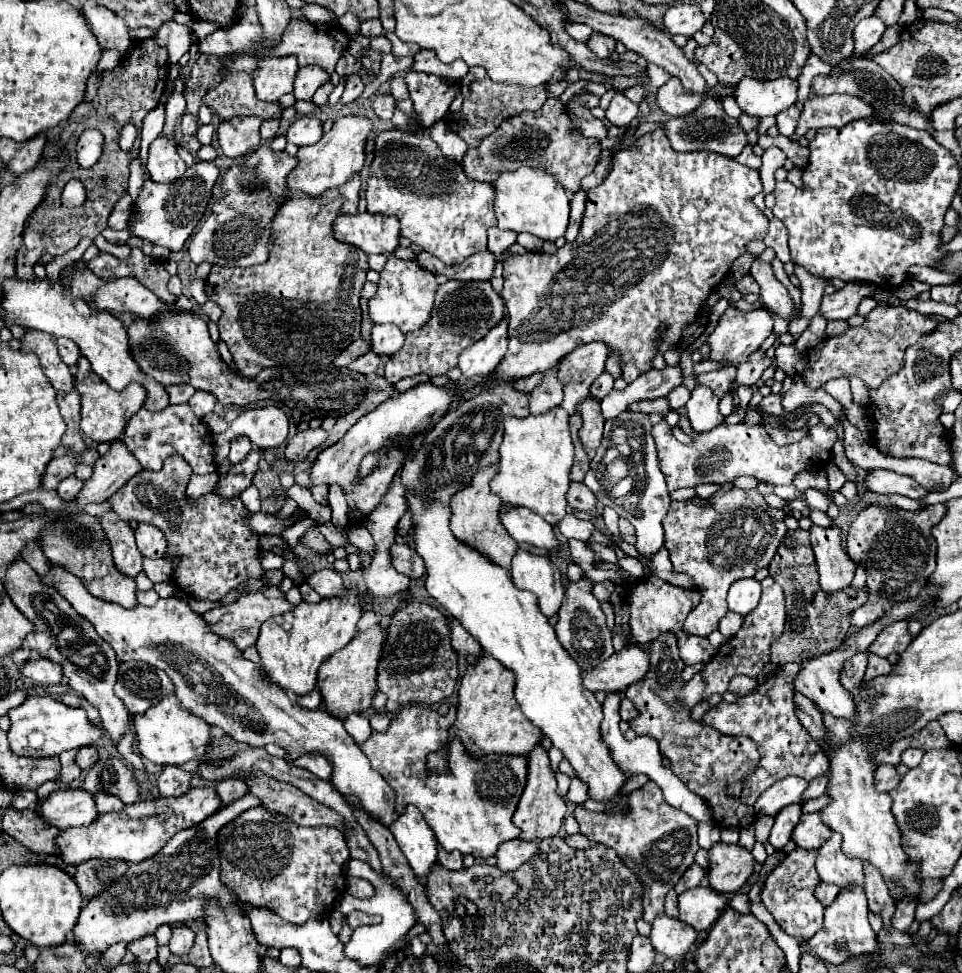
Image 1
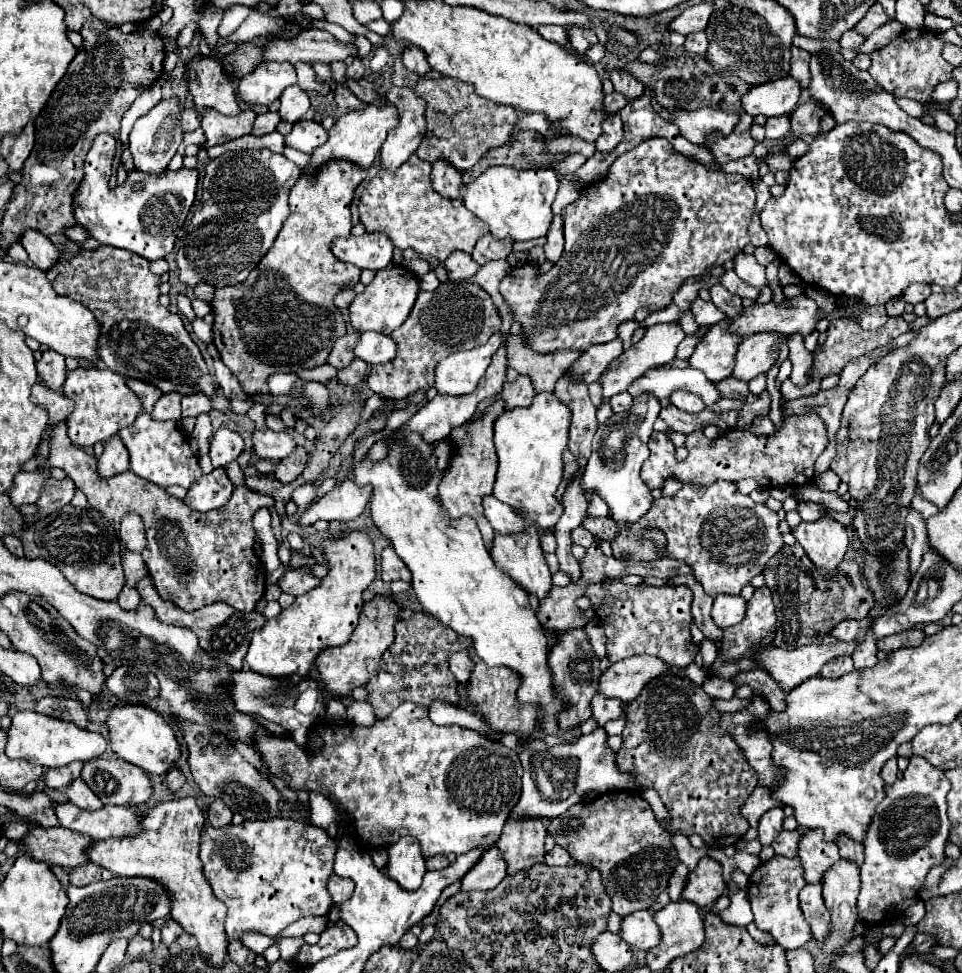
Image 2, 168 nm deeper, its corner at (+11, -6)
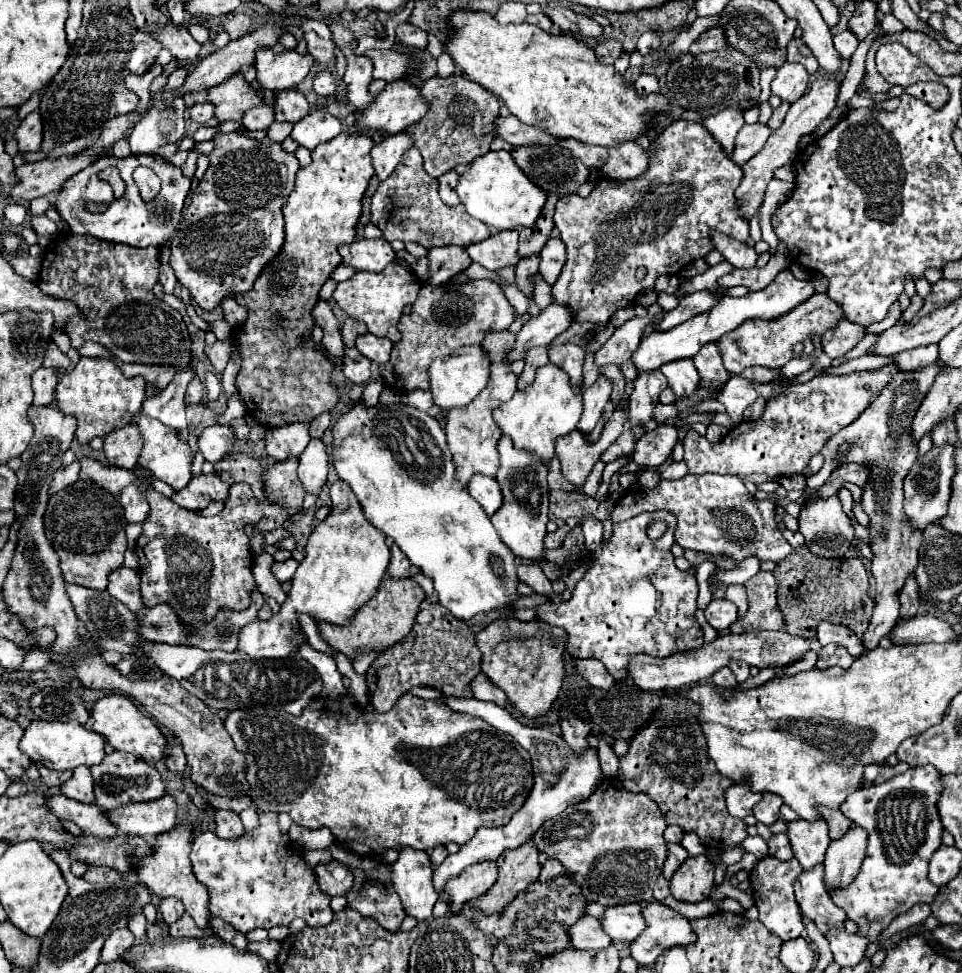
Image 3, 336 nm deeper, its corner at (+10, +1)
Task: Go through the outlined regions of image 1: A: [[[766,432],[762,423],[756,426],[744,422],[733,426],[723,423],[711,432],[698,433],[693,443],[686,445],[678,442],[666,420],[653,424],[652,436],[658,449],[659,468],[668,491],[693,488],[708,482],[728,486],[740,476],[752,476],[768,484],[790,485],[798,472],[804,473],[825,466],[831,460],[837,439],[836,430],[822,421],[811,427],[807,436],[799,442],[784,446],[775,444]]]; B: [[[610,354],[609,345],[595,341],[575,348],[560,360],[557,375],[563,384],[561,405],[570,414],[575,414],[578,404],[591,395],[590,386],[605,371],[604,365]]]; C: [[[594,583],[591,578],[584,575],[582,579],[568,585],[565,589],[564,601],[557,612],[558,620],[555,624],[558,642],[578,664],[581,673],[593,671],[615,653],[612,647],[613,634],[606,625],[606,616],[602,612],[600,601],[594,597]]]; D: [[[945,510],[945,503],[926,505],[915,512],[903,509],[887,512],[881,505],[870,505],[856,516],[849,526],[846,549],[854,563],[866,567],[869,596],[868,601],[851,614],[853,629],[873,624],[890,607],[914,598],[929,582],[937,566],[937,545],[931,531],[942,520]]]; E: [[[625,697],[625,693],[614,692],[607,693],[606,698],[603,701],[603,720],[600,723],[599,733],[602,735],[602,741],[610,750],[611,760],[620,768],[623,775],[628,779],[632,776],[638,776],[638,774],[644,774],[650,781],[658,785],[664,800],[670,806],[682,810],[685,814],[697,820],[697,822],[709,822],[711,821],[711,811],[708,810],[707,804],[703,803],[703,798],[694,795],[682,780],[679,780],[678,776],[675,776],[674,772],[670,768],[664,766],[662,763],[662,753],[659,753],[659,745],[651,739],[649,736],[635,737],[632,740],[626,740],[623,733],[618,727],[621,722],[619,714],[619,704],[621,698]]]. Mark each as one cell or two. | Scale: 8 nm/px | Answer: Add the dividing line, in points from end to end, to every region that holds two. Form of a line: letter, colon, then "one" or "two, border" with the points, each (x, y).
A: one
B: one
C: one
D: one
E: one

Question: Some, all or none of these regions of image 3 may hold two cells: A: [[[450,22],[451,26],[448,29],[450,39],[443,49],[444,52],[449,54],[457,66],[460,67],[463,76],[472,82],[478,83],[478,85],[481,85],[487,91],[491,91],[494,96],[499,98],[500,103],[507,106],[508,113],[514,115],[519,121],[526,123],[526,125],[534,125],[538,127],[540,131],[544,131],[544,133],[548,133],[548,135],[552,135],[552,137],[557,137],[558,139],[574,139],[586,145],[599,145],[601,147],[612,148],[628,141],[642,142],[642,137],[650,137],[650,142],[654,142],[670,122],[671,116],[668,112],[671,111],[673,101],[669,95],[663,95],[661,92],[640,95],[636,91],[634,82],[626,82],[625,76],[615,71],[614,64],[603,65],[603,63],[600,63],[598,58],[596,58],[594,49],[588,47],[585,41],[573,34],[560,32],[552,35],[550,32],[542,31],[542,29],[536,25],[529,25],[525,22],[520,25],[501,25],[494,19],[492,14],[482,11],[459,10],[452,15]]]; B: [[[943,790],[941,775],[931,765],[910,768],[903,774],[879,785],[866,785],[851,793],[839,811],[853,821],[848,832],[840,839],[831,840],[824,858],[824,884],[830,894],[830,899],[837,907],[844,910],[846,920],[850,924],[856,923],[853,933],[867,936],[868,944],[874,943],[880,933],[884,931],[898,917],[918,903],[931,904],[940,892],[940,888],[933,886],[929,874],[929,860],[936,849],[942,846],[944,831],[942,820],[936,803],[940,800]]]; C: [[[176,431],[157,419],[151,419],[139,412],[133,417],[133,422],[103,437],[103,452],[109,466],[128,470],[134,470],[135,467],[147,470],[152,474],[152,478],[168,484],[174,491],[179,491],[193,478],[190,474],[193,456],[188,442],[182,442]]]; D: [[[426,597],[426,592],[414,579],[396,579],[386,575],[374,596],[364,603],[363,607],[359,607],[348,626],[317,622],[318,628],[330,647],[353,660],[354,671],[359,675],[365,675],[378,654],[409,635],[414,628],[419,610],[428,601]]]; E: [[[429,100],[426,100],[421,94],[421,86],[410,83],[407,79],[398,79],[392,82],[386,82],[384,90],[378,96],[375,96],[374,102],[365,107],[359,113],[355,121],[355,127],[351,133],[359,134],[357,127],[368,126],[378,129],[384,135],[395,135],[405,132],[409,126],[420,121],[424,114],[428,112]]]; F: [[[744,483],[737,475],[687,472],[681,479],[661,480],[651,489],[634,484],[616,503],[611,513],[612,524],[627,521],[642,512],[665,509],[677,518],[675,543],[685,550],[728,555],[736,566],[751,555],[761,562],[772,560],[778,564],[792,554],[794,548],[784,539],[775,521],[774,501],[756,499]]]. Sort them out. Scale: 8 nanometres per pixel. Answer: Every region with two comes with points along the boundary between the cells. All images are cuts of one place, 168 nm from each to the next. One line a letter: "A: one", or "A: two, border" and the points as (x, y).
A: one
B: two, border (853, 824), (867, 832), (864, 858), (847, 885), (828, 889)
C: two, border (133, 422), (141, 438), (136, 466)
D: two, border (379, 653), (376, 650), (361, 652), (353, 660)
E: one
F: one

